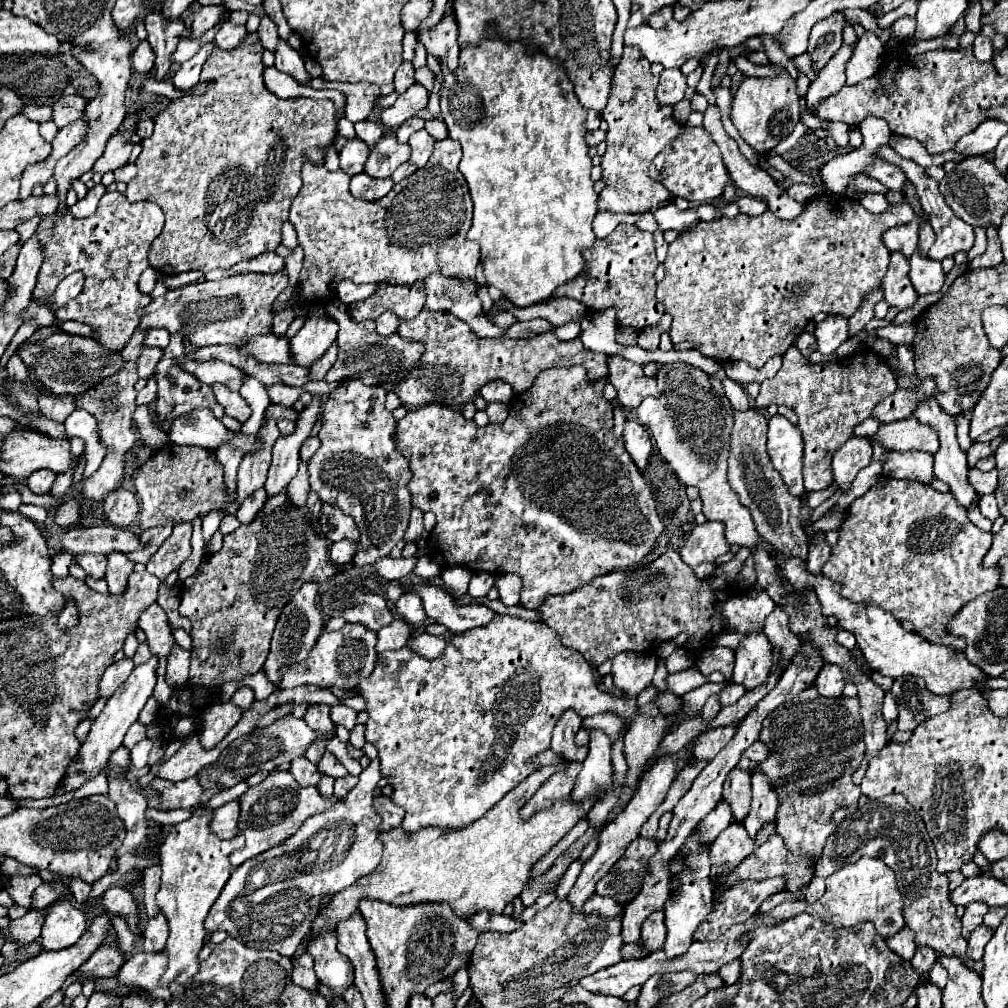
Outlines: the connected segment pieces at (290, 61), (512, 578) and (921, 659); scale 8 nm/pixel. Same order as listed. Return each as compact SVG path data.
M280 40L278 44L278 52L276 52L276 64L274 64L280 72L286 72L290 74L298 84L310 84L312 76L306 72L304 68L304 58L294 50L290 48L284 40Z
M500 574L496 576L496 586L500 590L500 600L506 606L516 606L520 602L520 590L522 590L522 578L516 574Z
M780 554L776 558L778 558L778 568L782 570L782 576L786 578L786 582L792 584L796 594L804 596L806 592L814 592L820 606L822 606L822 614L824 616L834 616L842 630L848 630L856 636L856 646L864 654L870 668L874 668L874 670L878 670L878 672L882 672L884 676L890 676L890 678L898 678L902 674L920 676L920 678L924 678L926 688L934 694L952 696L958 690L974 688L974 690L982 692L984 698L988 698L988 692L990 692L990 688L986 688L988 676L976 664L968 662L964 652L954 650L954 648L950 650L948 646L930 644L922 636L918 636L916 632L906 632L902 628L902 624L890 612L880 610L880 606L852 602L852 600L840 596L842 586L838 582L832 582L826 576L810 574L806 570L806 562L802 558L794 558L794 556L786 558L786 556L780 556Z

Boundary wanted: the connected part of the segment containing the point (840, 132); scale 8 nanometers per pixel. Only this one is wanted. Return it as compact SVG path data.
M830 122L830 130L832 130L832 136L834 136L834 140L838 142L838 146L850 146L850 138L848 138L848 132L850 132L850 128L848 126L842 126L840 122Z

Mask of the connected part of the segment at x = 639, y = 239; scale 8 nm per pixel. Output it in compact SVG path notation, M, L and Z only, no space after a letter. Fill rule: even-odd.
M620 224L606 238L598 238L592 248L584 250L584 270L586 280L582 282L582 292L574 292L574 280L562 284L552 298L568 296L572 300L582 302L592 312L602 312L606 308L616 310L616 322L622 328L642 330L646 326L654 326L662 314L664 306L656 300L656 280L654 272L658 268L656 252L654 252L654 236L650 232L642 232L636 226Z

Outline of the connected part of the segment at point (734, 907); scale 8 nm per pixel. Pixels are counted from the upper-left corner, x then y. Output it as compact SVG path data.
M724 866L718 870L718 876L722 876L722 880L712 882L712 890L714 890L714 910L704 918L704 922L698 926L698 930L694 932L694 940L716 940L718 936L722 936L732 924L738 922L746 922L750 916L756 914L758 906L776 892L786 890L786 876L778 876L778 878L766 878L766 880L738 880L734 886L726 886L726 878L732 870L724 870Z

